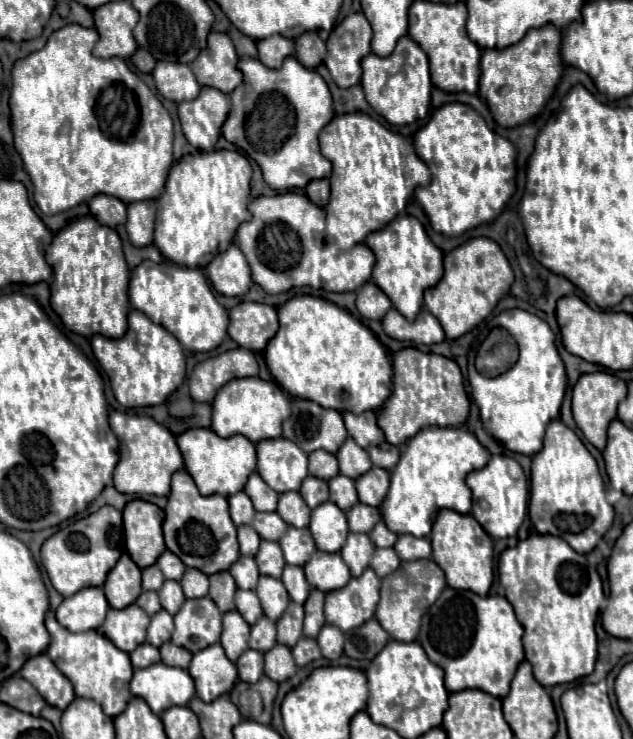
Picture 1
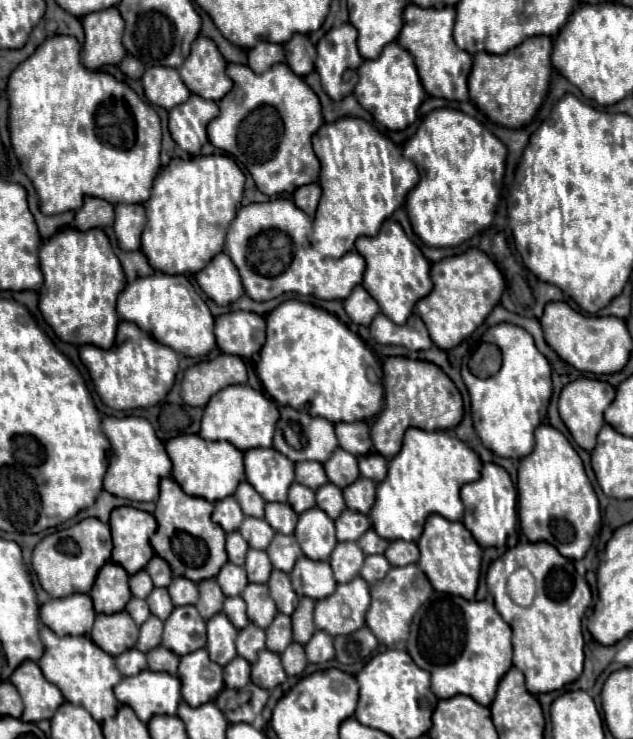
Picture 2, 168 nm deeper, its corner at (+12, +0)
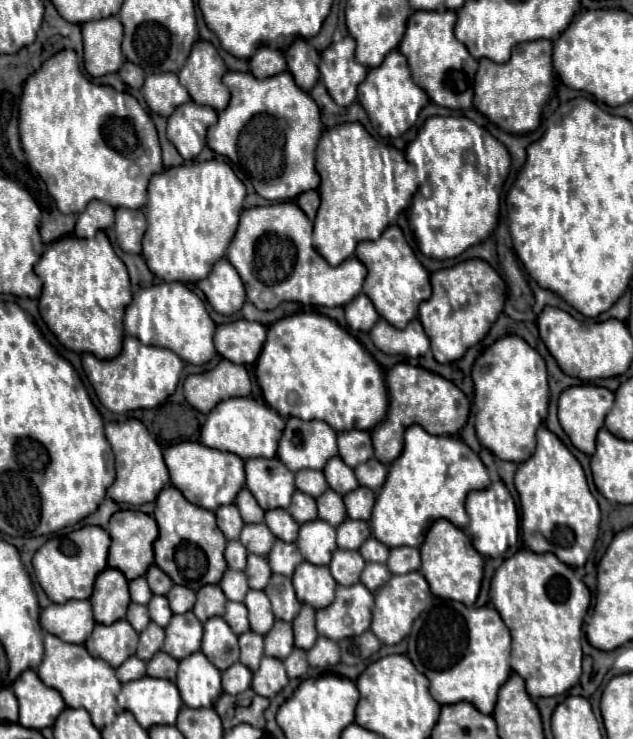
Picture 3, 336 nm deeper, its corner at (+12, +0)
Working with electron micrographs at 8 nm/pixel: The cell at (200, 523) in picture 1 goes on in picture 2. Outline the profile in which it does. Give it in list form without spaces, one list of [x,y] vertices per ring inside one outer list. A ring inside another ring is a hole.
[[[166,477],[160,481],[160,499],[156,503],[154,517],[158,521],[158,529],[152,535],[152,547],[158,557],[168,561],[176,577],[188,577],[196,583],[216,577],[216,573],[228,561],[228,555],[224,547],[226,533],[220,529],[220,525],[212,523],[212,503],[200,497],[188,497],[172,477]]]

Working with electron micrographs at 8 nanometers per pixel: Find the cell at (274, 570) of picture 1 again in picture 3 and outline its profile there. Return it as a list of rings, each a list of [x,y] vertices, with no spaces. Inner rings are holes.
[[[254,553],[248,555],[248,565],[246,565],[244,573],[246,573],[252,589],[264,589],[268,585],[270,577],[272,577],[272,571],[270,571],[266,557],[260,557],[260,555],[254,555]]]

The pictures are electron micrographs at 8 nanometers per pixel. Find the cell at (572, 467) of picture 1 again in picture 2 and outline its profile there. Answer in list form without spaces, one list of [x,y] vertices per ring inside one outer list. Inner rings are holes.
[[[552,425],[536,427],[536,447],[518,467],[518,513],[520,529],[528,541],[548,541],[564,557],[578,561],[586,555],[600,525],[598,497],[586,477],[582,459],[570,441]]]

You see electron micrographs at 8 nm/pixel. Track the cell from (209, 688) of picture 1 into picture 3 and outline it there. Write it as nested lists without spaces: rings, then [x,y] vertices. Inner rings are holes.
[[[196,651],[180,661],[176,685],[184,705],[192,709],[212,707],[222,693],[220,671],[204,657],[202,651]]]

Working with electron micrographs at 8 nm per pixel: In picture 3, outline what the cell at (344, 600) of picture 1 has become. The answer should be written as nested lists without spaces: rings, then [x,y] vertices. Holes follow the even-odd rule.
[[[356,583],[356,585],[350,585],[350,587],[338,585],[334,603],[316,611],[318,633],[322,637],[332,639],[332,641],[340,641],[344,637],[354,637],[354,635],[364,633],[370,627],[370,621],[372,621],[372,601],[374,601],[374,595],[362,583]]]

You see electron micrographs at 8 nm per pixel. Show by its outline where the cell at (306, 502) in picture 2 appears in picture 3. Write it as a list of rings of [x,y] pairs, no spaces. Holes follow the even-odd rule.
[[[296,491],[292,495],[292,503],[288,507],[288,513],[292,513],[292,517],[296,517],[298,523],[304,523],[304,521],[312,521],[312,517],[318,517],[316,513],[316,499],[302,493],[302,491]]]

